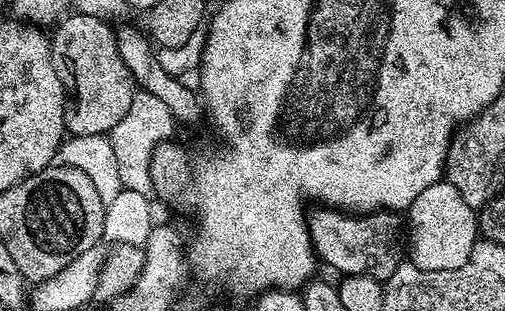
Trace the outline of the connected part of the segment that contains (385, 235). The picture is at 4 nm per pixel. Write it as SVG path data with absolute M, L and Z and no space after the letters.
M318 207L317 209L315 209L317 211L315 211L314 213L311 212L308 215L308 230L310 232L310 236L311 236L311 244L315 249L315 253L316 253L316 257L322 262L322 263L327 263L327 264L331 264L333 266L333 268L337 268L337 270L339 271L340 275L346 276L346 277L351 277L353 275L369 275L379 281L382 282L386 282L388 279L391 278L393 272L395 272L397 270L397 268L400 266L401 262L404 259L405 256L405 250L403 247L403 240L401 238L399 238L399 228L401 226L402 229L402 221L401 224L398 220L398 218L400 218L396 213L393 213L392 211L374 211L374 212L369 212L366 214L359 214L359 215L355 215L355 214L350 214L347 213L346 211L341 211L337 208L332 208L332 207Z

